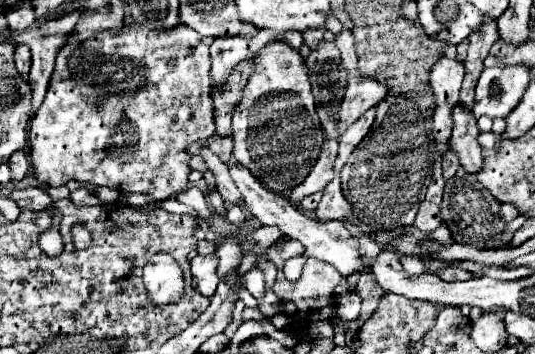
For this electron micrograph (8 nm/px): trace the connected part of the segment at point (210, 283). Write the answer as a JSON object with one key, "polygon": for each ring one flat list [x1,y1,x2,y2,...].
{"polygon":[[215,253,211,255,197,255,193,257,191,261,191,273,193,277,199,281,199,293,205,295,205,297,211,297,219,285,219,275,217,275,217,265,219,265,219,259]]}

